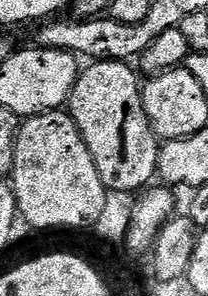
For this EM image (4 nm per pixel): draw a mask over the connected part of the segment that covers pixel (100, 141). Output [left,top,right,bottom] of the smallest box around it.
[68,60,160,193]

